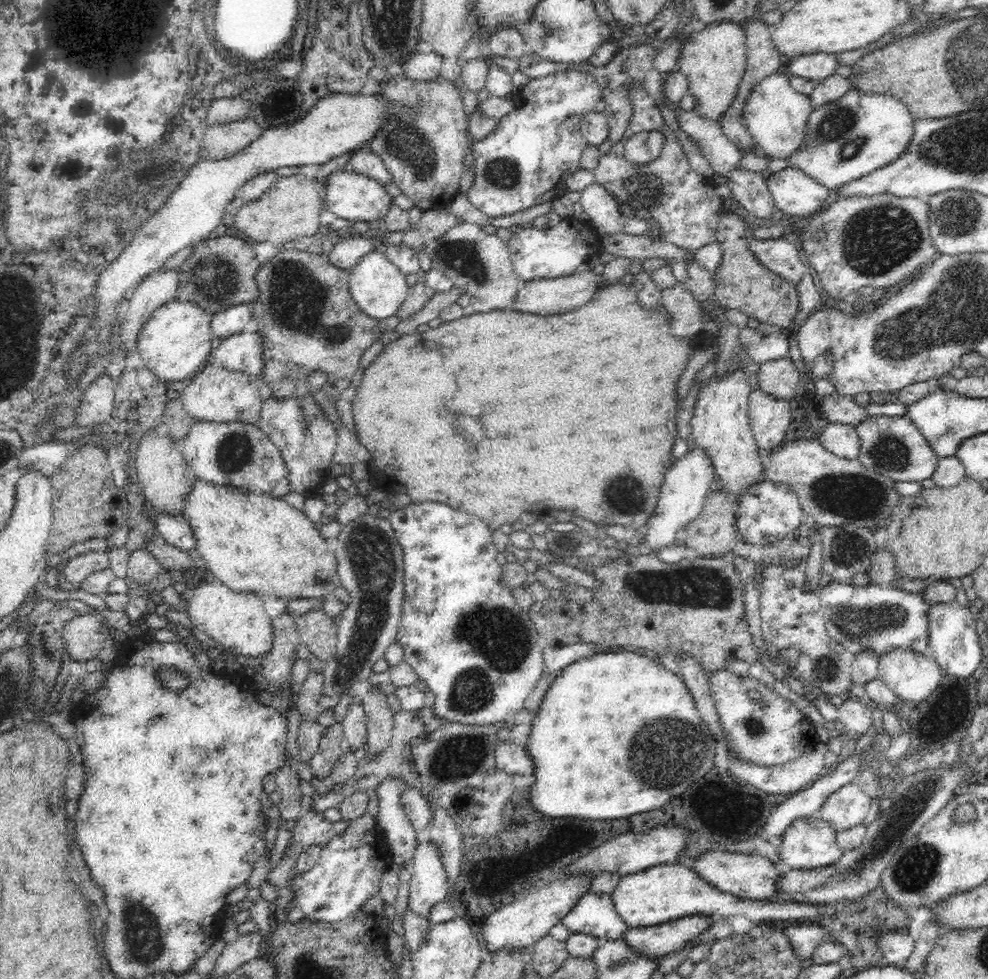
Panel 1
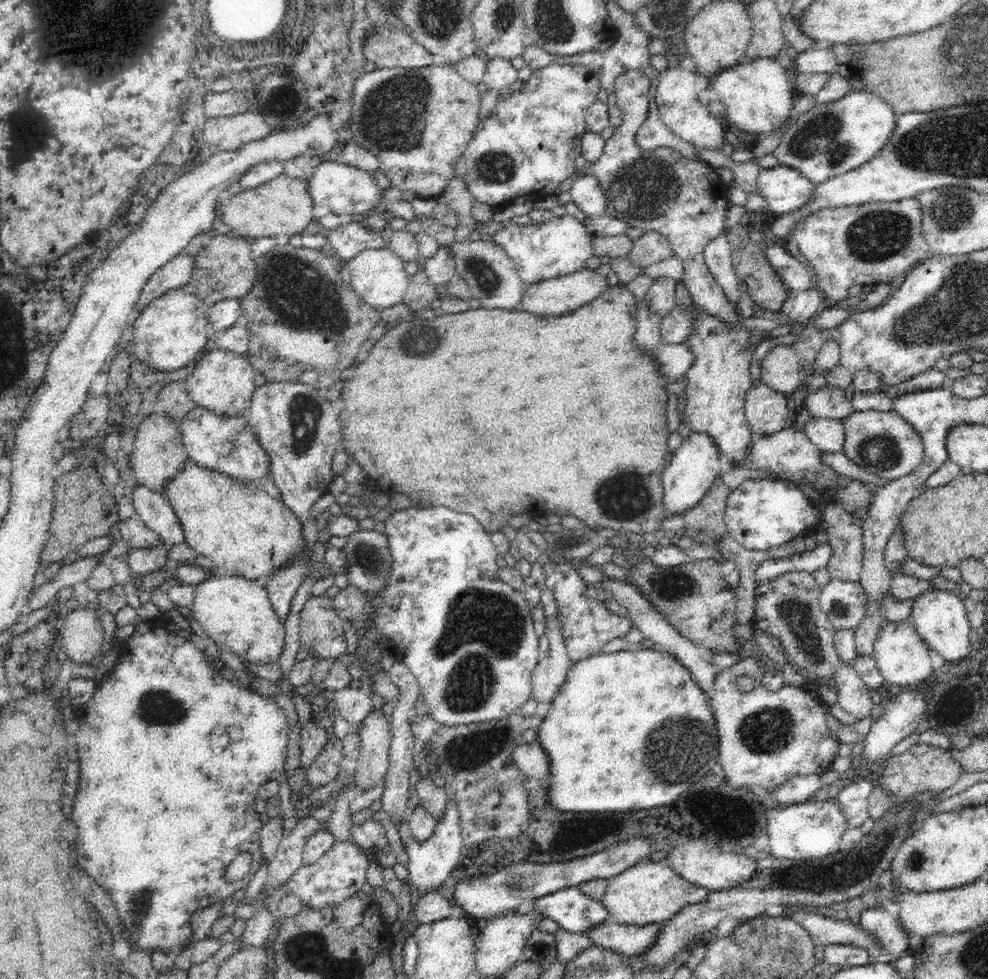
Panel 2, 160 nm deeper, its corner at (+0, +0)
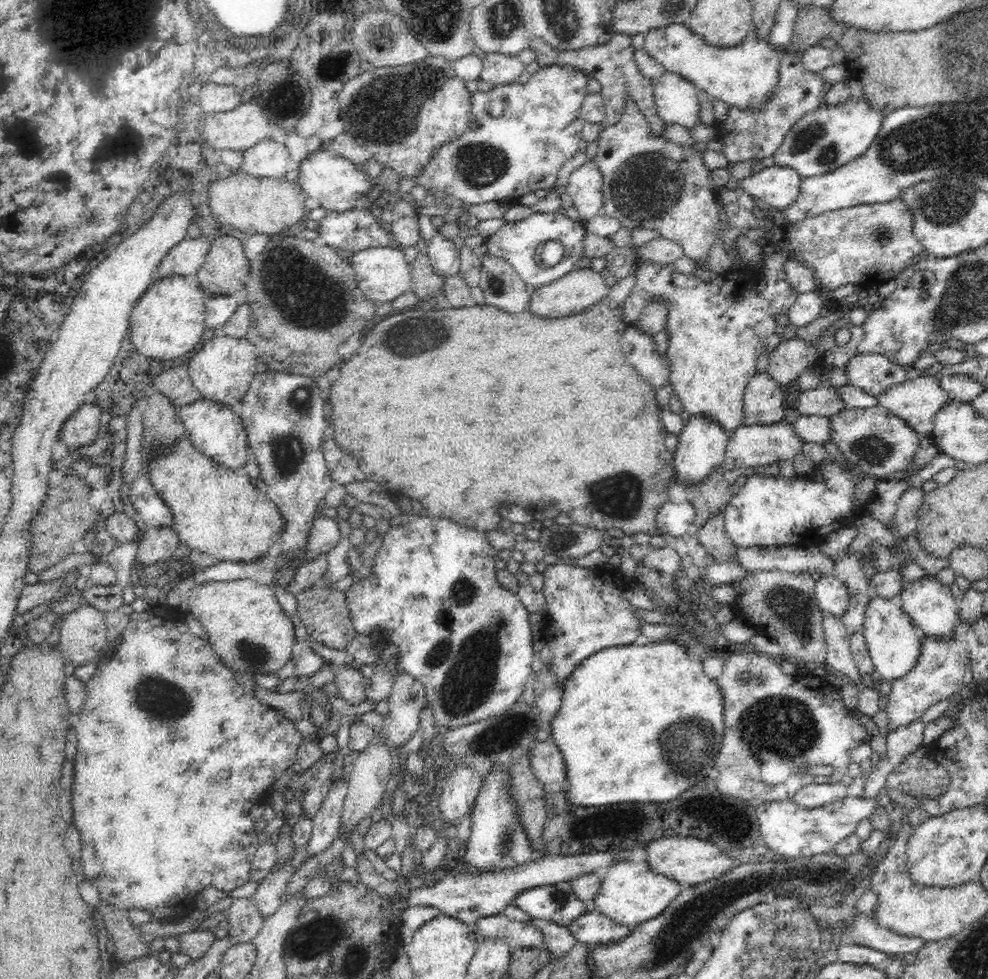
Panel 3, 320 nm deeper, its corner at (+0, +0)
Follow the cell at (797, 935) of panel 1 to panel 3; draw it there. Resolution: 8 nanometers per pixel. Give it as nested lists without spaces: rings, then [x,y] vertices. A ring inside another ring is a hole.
[[[873,916],[854,917],[854,922],[846,926],[842,940],[847,944],[866,946],[891,957],[904,957],[905,954],[916,952],[924,944],[920,937],[909,937],[896,934],[887,928],[878,926]]]

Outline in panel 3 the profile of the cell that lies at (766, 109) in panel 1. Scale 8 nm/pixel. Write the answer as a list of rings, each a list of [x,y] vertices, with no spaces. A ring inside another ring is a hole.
[[[668,24],[646,32],[643,50],[664,67],[665,73],[681,75],[696,89],[706,91],[711,100],[722,100],[738,109],[757,109],[765,105],[780,76],[782,51],[772,47],[750,35],[738,46],[719,48],[694,35],[685,24]]]

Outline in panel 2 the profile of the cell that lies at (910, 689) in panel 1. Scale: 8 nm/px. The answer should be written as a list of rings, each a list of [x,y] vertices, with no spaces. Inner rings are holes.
[[[884,622],[873,644],[873,657],[881,675],[893,690],[920,684],[934,672],[926,644],[908,622],[902,624]]]

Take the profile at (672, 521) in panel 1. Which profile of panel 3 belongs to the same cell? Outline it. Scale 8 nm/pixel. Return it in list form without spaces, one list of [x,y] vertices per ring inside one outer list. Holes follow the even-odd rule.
[[[704,414],[685,417],[685,421],[684,428],[677,434],[679,443],[673,453],[673,476],[676,476],[676,483],[686,486],[696,484],[696,482],[702,484],[702,480],[710,474],[710,471],[721,465],[725,459],[725,450],[730,433],[726,433],[726,429],[722,425]]]

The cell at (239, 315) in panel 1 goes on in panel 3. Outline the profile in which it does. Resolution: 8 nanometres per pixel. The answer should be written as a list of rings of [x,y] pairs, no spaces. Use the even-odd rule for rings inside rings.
[[[238,291],[231,295],[214,295],[206,298],[206,328],[215,330],[222,328],[242,301],[247,301],[244,291]]]

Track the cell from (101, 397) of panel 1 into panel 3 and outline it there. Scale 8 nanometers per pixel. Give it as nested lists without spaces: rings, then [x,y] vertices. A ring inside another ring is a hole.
[[[84,404],[84,406],[80,406],[78,410],[70,413],[70,416],[67,416],[67,419],[60,429],[59,440],[65,442],[68,448],[78,448],[92,444],[99,431],[100,414],[102,414],[102,410],[96,404]]]

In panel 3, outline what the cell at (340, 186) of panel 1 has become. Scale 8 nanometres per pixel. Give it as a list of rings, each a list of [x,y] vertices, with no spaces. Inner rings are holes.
[[[327,149],[310,154],[299,168],[298,186],[310,198],[318,200],[320,207],[328,211],[344,212],[357,207],[356,200],[362,195],[374,196],[377,186],[374,185],[365,171],[350,160],[333,155]]]

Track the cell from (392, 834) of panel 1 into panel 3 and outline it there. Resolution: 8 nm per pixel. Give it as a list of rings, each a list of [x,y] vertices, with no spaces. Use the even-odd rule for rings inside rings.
[[[400,672],[396,674],[387,702],[388,742],[397,754],[418,731],[420,710],[428,706],[424,685],[413,676]]]

